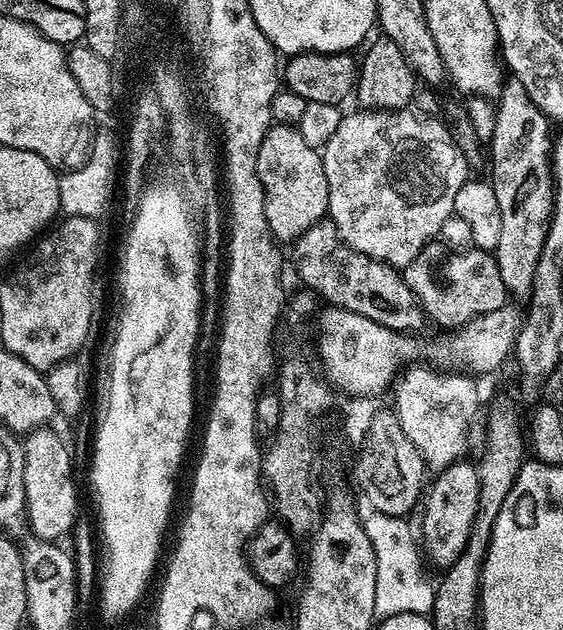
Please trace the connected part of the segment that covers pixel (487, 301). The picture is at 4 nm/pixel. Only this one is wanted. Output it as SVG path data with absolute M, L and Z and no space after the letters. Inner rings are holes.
M437 238L430 240L403 270L407 286L430 321L438 320L445 330L456 330L474 316L489 314L507 303L507 293L503 278L499 278L494 253L472 246L466 247L466 252L460 252L441 242Z

